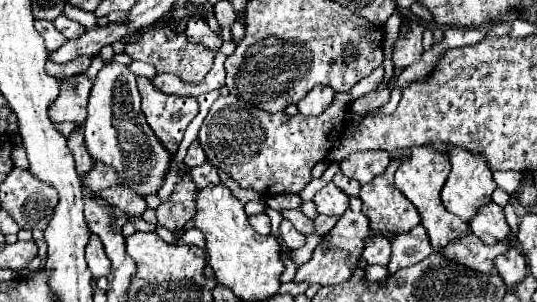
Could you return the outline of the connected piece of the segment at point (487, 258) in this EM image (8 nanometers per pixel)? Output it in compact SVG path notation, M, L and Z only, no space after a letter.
M468 233L464 239L452 239L452 243L448 243L448 247L444 247L442 255L446 259L452 259L452 261L456 261L464 267L476 269L480 273L496 273L494 259L498 255L504 255L504 251L508 251L506 239L502 239L494 245L486 245L474 233Z

